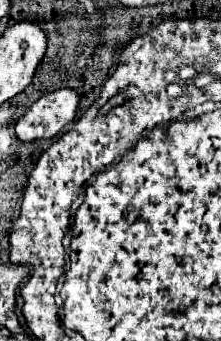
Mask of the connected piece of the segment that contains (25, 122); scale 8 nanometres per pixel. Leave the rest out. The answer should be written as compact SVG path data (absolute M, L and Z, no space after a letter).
M60 89L42 95L16 123L16 137L24 143L56 137L76 117L78 93Z

